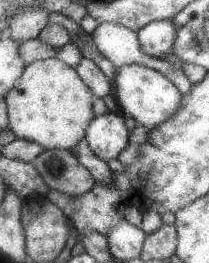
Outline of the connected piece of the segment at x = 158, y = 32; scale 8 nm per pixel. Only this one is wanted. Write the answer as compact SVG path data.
M174 18L153 21L138 31L138 37L143 52L156 59L173 54L173 46L177 40L177 26Z

